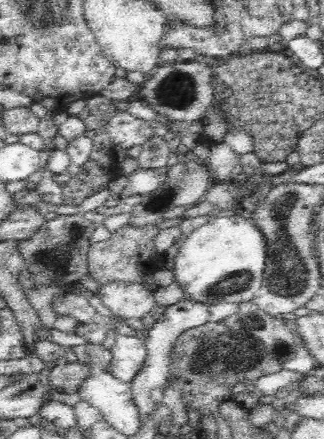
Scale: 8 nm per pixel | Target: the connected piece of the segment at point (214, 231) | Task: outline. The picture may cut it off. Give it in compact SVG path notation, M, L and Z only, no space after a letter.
M216 214L210 221L198 226L185 239L178 249L176 257L169 263L174 273L174 281L184 291L183 299L203 303L204 305L218 305L218 303L248 302L253 300L256 291L263 285L265 270L265 239L252 220L246 219L242 214Z

